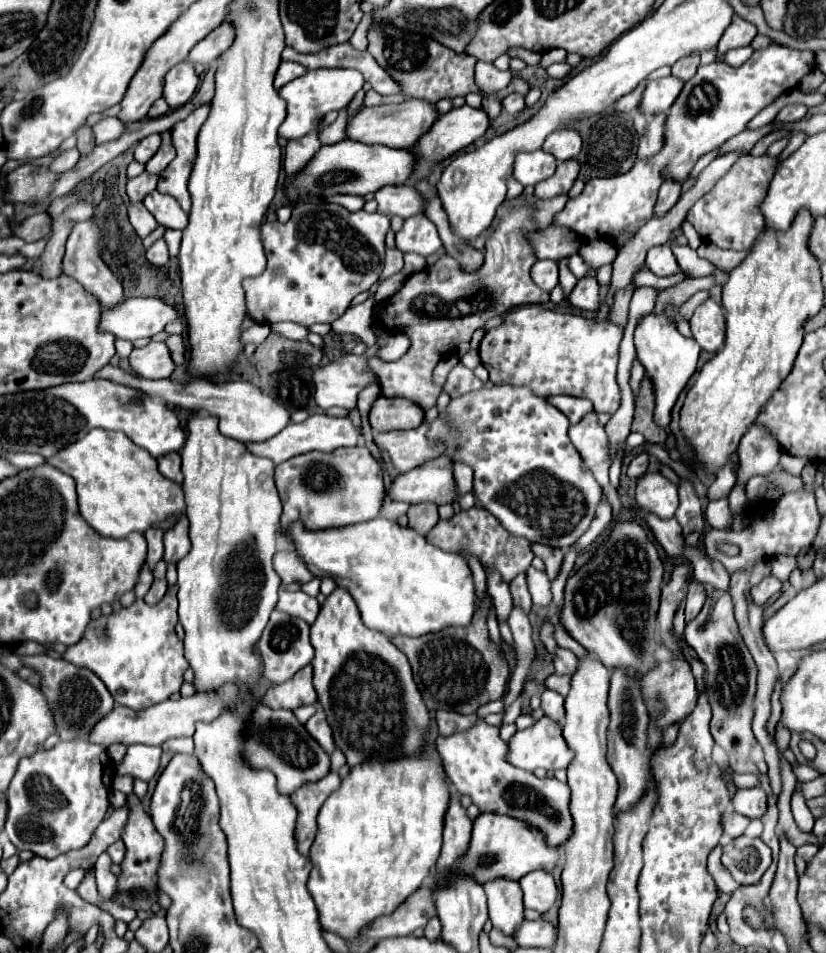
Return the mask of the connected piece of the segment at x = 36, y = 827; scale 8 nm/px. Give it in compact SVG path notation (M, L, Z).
M70 740L58 742L50 750L38 750L32 756L20 760L18 770L8 786L8 820L6 820L6 836L18 850L30 850L42 858L56 858L74 848L82 848L88 844L92 832L104 820L108 802L108 778L114 776L112 760L106 754L106 748L100 744L92 744L88 740Z

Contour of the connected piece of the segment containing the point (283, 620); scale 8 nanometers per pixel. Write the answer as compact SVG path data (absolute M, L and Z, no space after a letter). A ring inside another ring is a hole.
M274 610L270 620L268 620L268 626L264 628L260 640L256 642L254 650L260 654L262 658L262 676L266 680L272 680L272 682L284 682L288 678L292 678L300 668L304 668L306 664L312 662L314 658L314 648L310 644L310 638L308 638L308 624L300 618L294 618L286 612L280 612L280 610Z

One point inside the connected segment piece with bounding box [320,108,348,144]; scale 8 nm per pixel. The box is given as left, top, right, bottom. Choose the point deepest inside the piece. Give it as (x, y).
(334, 133)

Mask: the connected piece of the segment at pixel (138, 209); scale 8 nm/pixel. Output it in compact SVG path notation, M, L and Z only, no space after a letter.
M142 202L128 204L128 218L130 218L130 224L134 226L134 230L140 238L146 238L158 226L154 216L144 208Z

